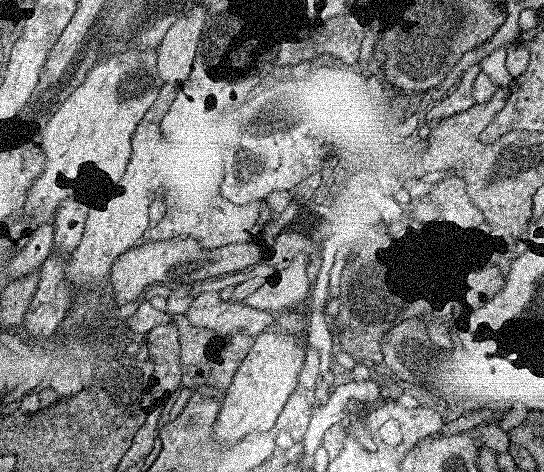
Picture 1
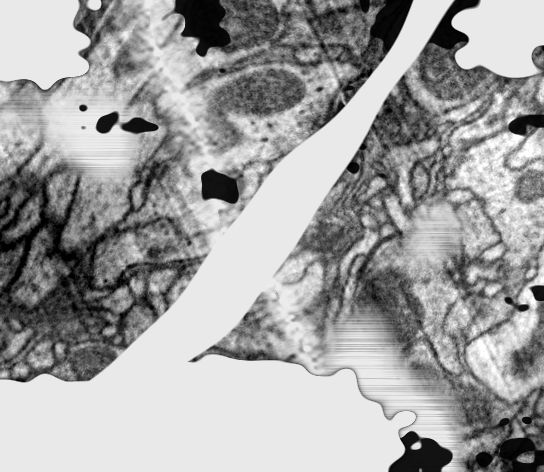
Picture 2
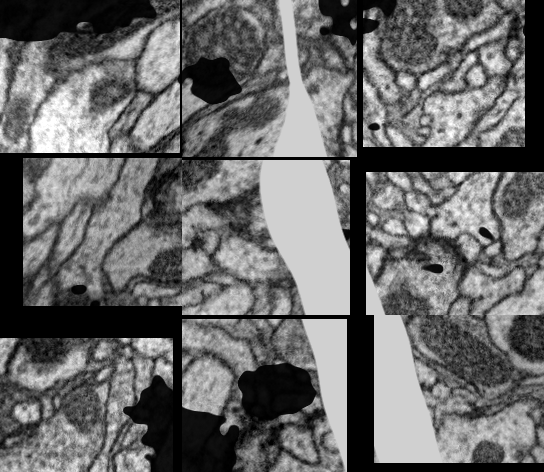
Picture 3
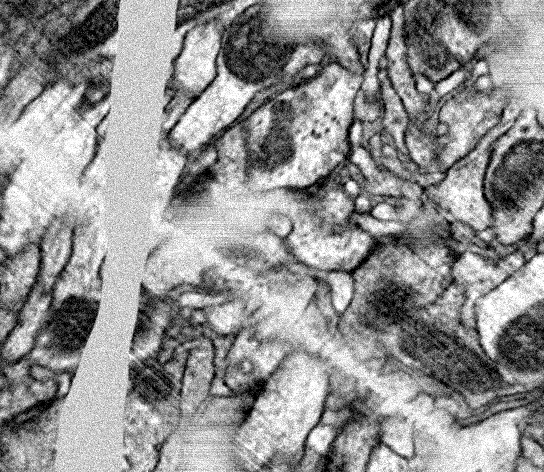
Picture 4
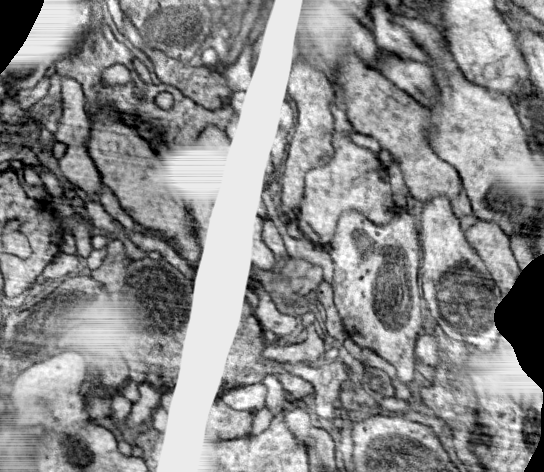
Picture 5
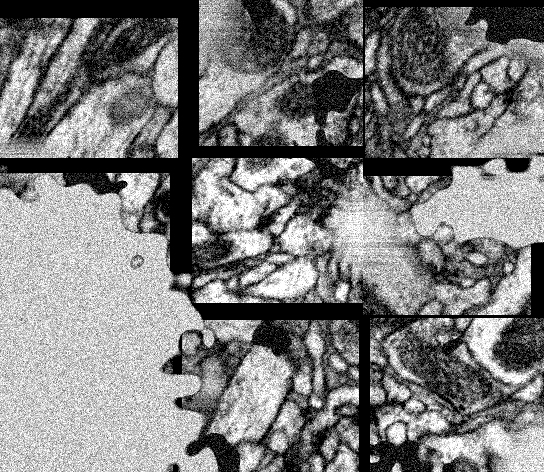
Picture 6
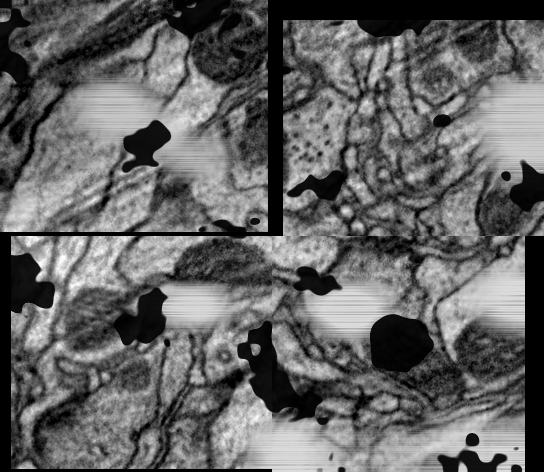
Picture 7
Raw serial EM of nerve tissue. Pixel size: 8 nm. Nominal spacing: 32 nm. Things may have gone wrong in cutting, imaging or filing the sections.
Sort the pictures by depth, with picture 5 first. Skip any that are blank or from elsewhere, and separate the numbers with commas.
5, 2, 1, 6, 3, 4, 7

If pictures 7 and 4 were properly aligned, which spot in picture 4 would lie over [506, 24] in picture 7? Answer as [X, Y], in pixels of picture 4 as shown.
[501, 0]

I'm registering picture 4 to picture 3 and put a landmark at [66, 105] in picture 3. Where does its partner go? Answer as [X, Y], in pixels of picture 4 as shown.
[58, 100]

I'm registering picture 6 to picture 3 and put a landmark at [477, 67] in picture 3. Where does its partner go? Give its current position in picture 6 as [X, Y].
[479, 87]

